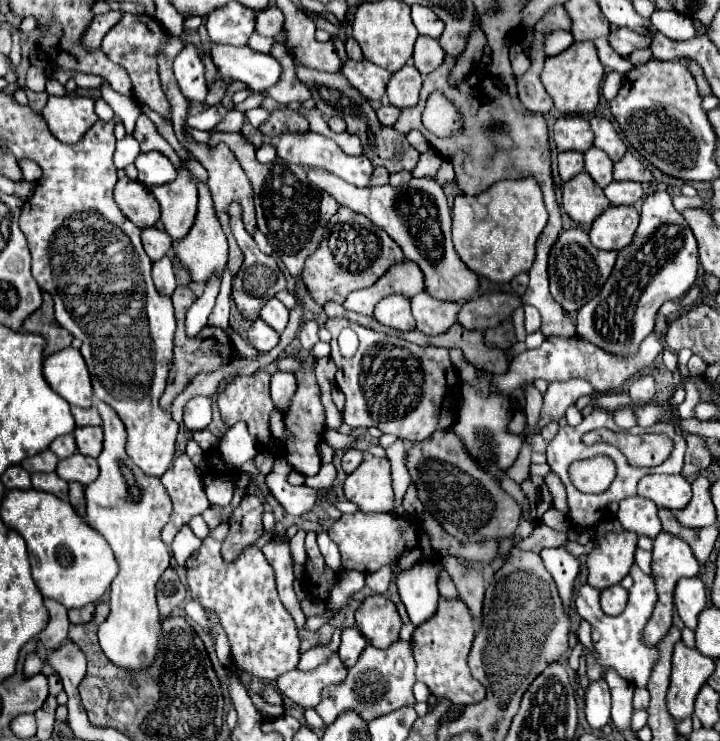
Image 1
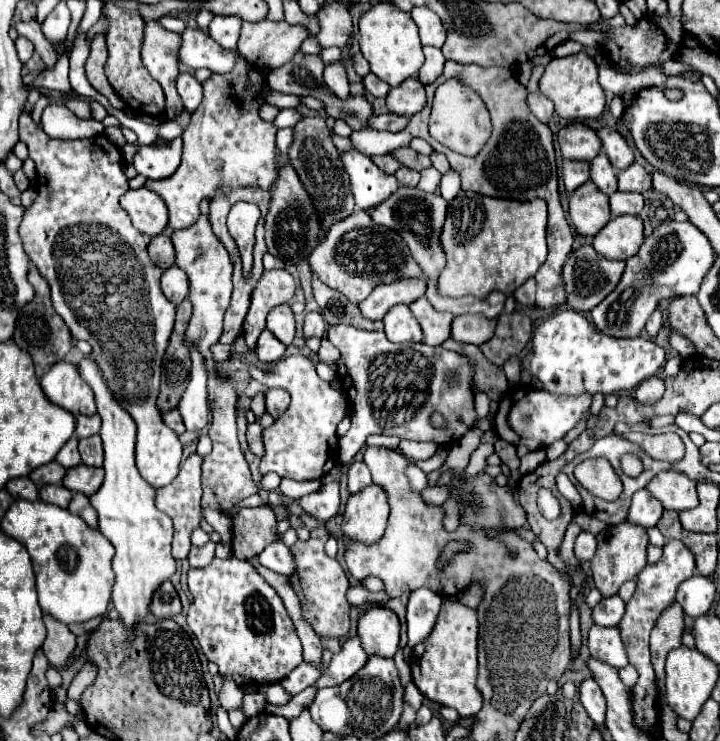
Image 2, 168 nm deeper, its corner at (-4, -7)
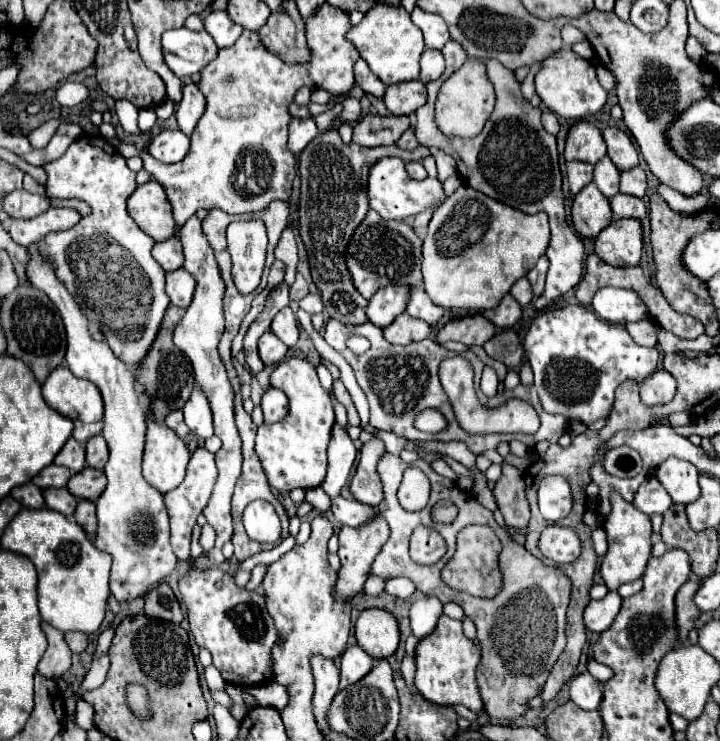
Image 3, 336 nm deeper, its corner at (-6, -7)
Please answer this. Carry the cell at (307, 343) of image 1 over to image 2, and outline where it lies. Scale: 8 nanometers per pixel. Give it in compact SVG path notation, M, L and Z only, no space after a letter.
M312 311L312 313L308 313L306 315L306 319L304 319L304 337L324 337L324 333L326 333L326 321L324 321L324 317L318 313L318 311Z

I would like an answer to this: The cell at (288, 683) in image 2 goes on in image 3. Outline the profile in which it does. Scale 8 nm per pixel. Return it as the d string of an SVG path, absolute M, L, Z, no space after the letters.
M266 683L266 685L256 685L250 687L250 693L258 699L258 705L266 705L266 707L274 707L278 711L284 709L286 701L288 701L288 691L286 687L278 685L278 683Z

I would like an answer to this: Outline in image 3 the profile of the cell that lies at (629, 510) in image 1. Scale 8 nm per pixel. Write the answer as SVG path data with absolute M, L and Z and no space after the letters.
M648 477L634 497L634 507L646 515L662 515L670 505L672 499L656 477Z

